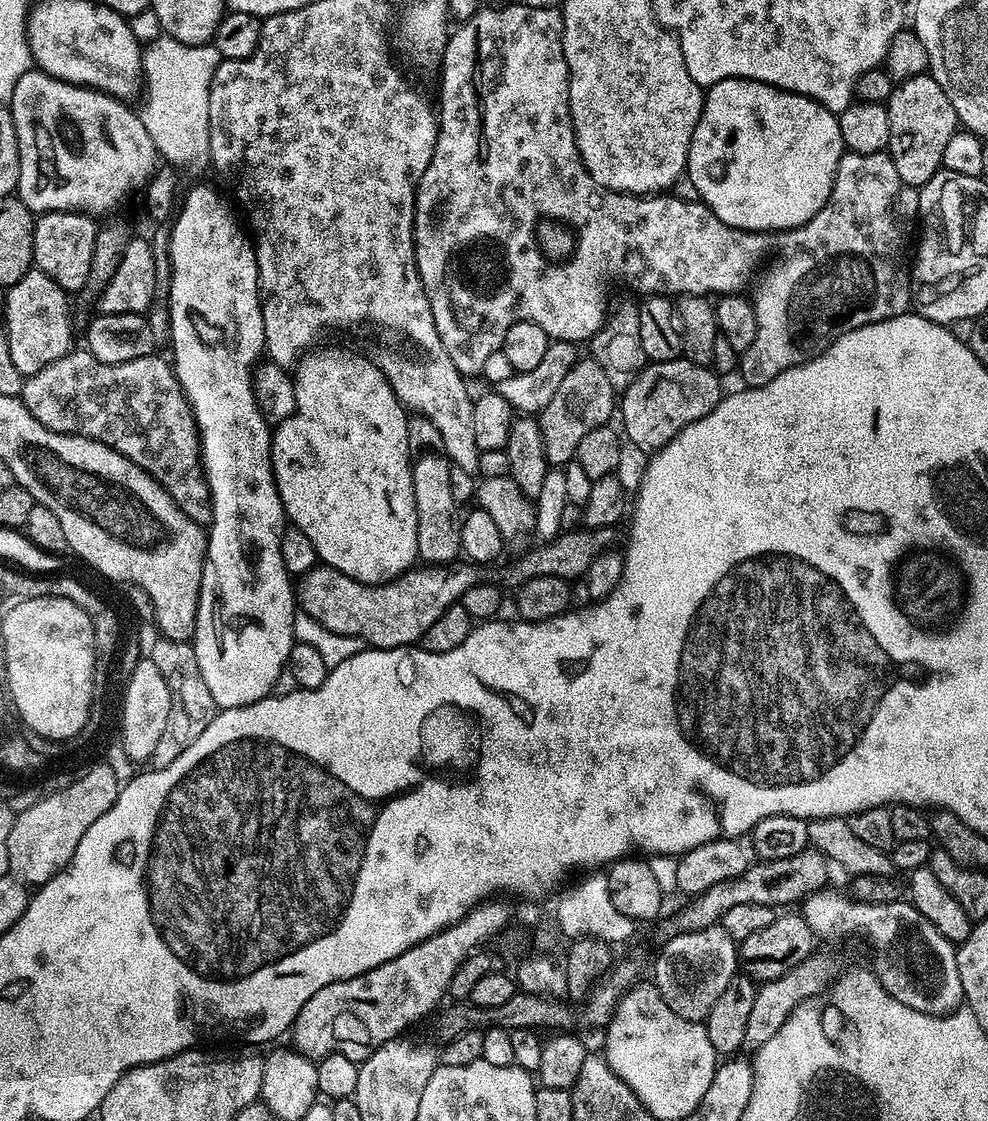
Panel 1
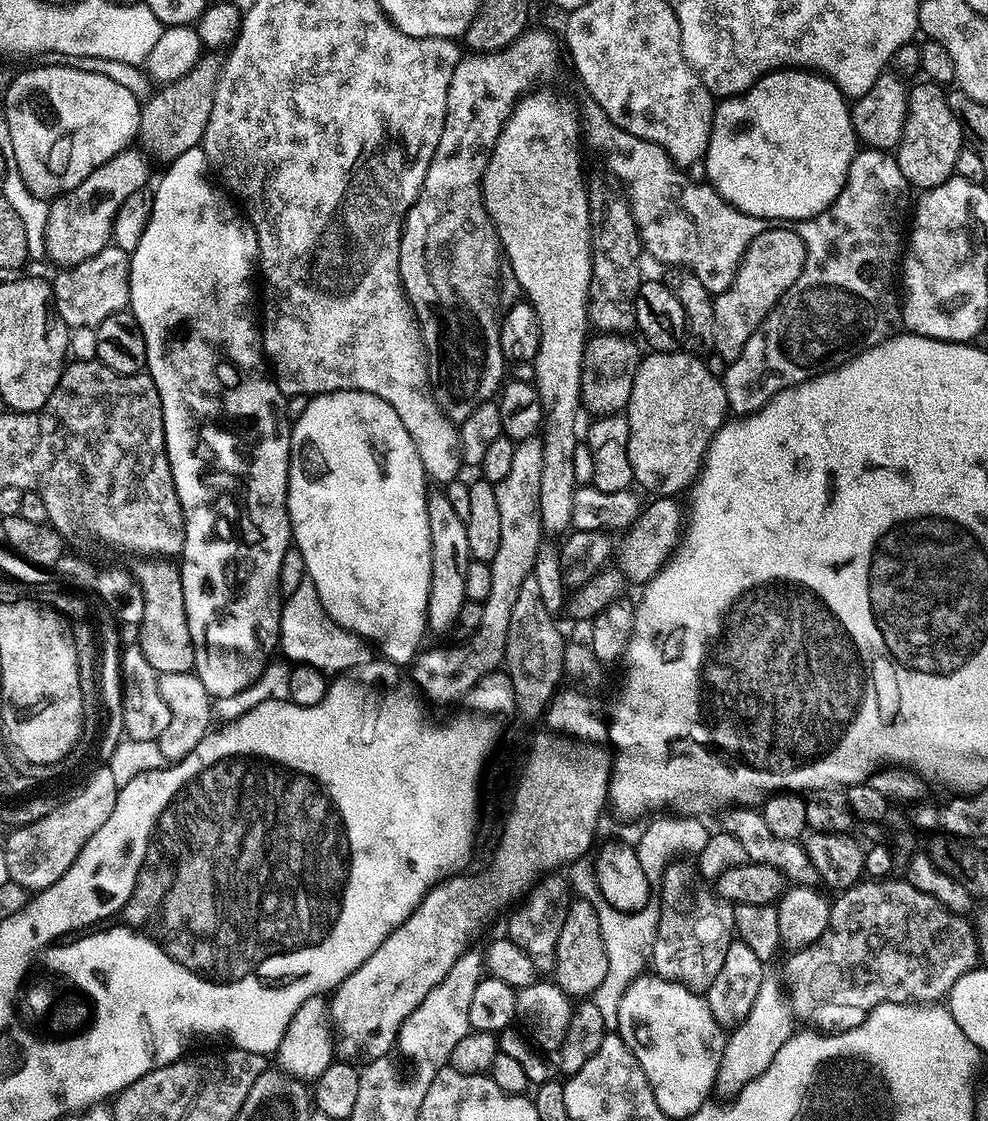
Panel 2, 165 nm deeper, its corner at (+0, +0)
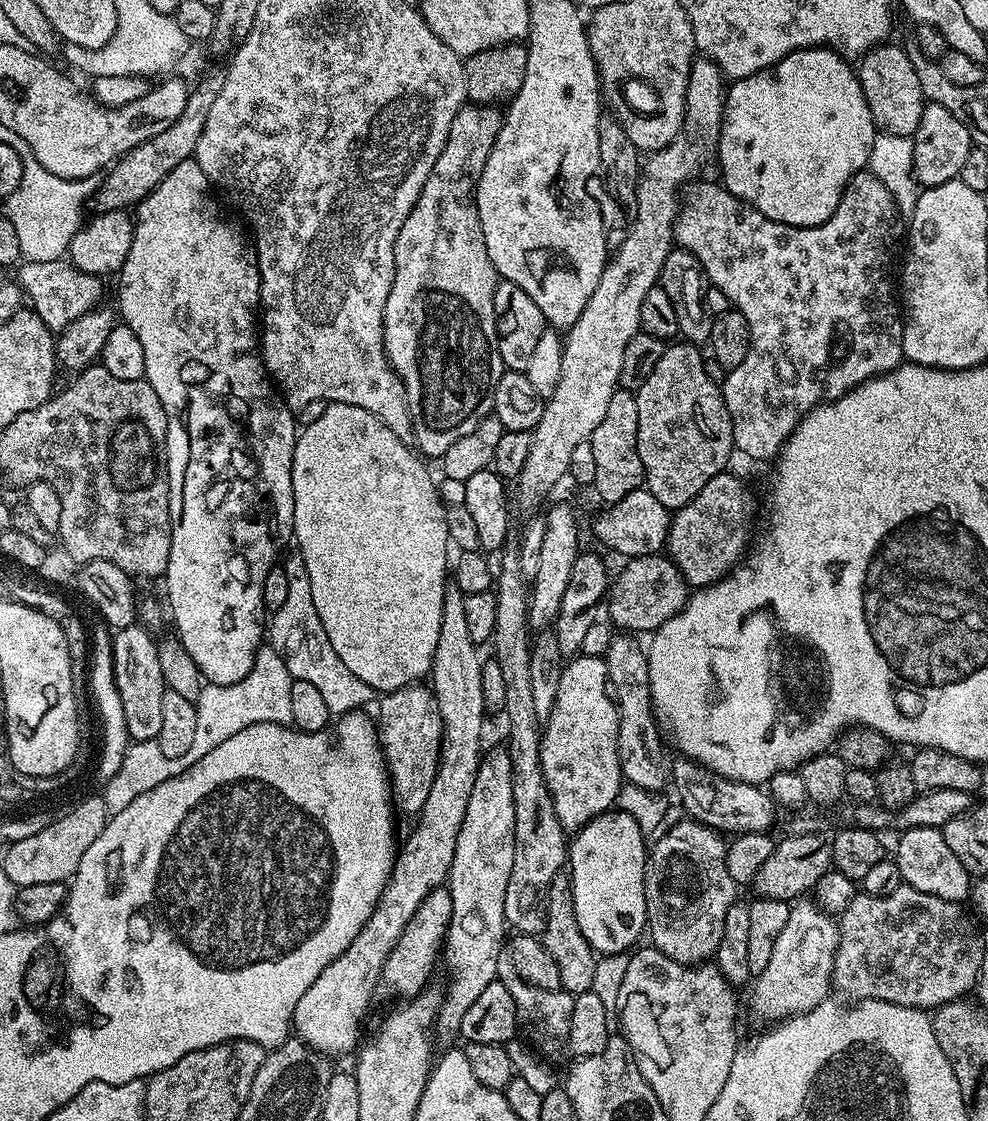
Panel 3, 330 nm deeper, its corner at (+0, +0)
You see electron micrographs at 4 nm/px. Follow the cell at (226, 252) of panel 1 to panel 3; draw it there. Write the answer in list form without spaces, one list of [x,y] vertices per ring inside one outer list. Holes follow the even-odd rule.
[[[193,158],[186,162],[178,162],[178,166],[174,166],[174,170],[166,174],[166,178],[162,178],[158,187],[145,200],[140,201],[134,212],[136,229],[130,254],[126,254],[126,262],[118,273],[120,279],[118,316],[123,324],[134,330],[134,334],[138,334],[138,342],[142,342],[142,350],[146,353],[145,377],[148,384],[154,386],[154,394],[158,394],[168,419],[168,438],[164,450],[168,459],[168,485],[173,490],[178,490],[178,515],[172,526],[170,558],[166,573],[168,604],[172,607],[172,620],[176,623],[175,635],[186,650],[186,654],[194,658],[198,670],[207,683],[230,684],[245,678],[254,666],[255,654],[262,644],[260,615],[265,615],[266,612],[262,602],[262,582],[266,582],[266,574],[270,574],[270,570],[277,567],[282,553],[289,547],[287,544],[293,539],[292,459],[298,435],[298,420],[292,409],[285,404],[283,396],[274,387],[264,367],[263,359],[258,355],[260,267],[256,264],[253,245],[249,237],[248,240],[244,237],[243,230],[220,209],[219,202],[208,191],[210,185],[206,174]]]

